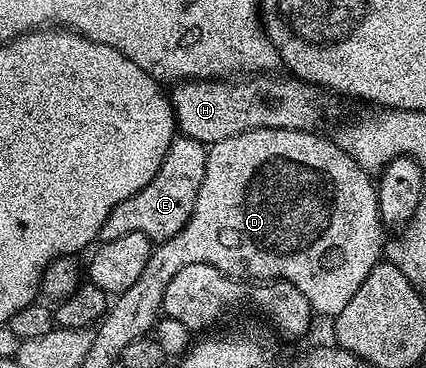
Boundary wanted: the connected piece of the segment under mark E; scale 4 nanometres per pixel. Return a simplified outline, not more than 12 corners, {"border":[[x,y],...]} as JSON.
{"border":[[169,145],[157,177],[109,213],[99,239],[181,233],[197,205],[207,147]]}

